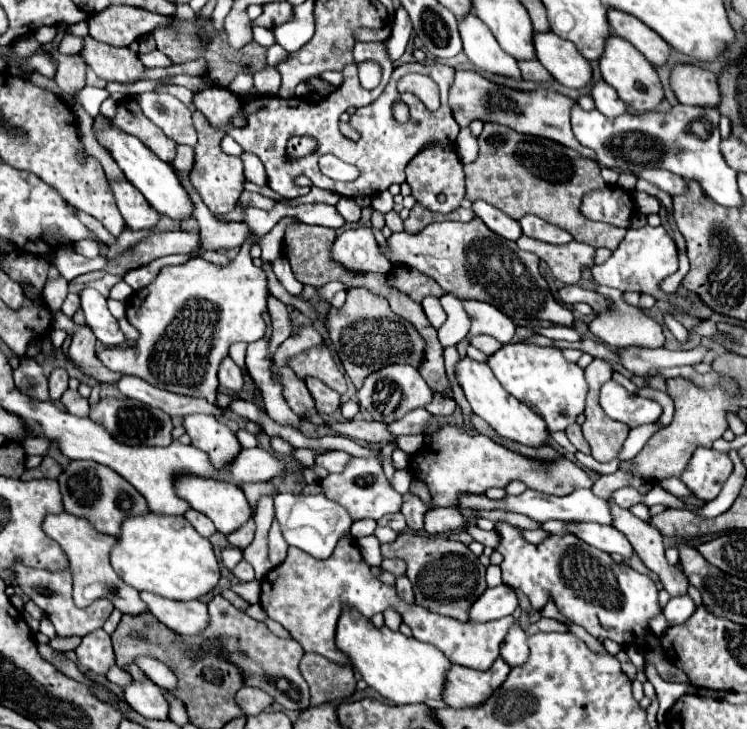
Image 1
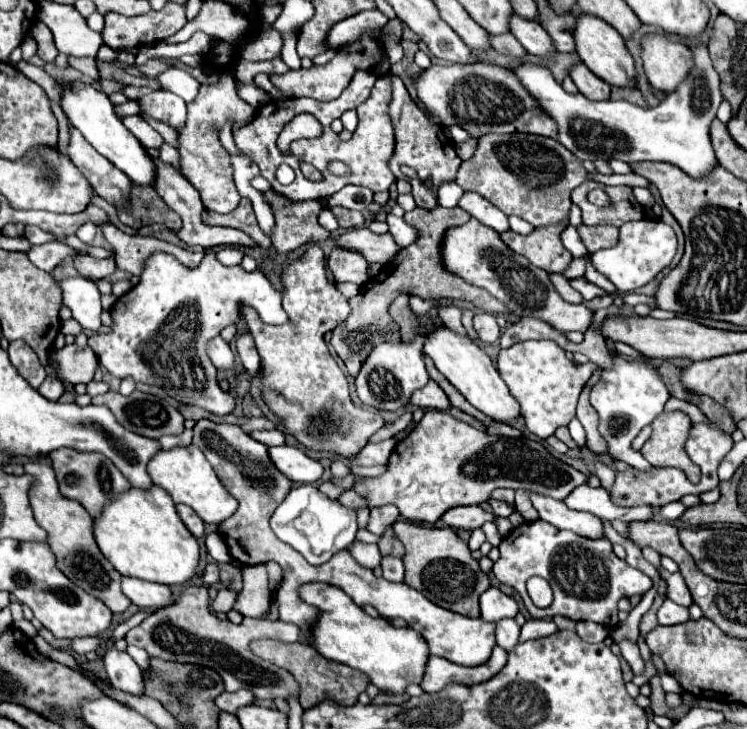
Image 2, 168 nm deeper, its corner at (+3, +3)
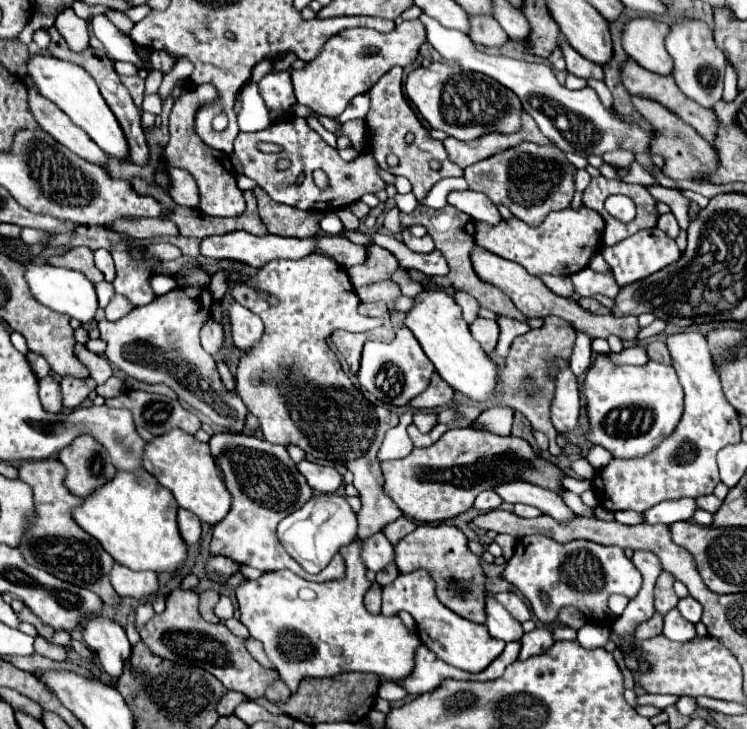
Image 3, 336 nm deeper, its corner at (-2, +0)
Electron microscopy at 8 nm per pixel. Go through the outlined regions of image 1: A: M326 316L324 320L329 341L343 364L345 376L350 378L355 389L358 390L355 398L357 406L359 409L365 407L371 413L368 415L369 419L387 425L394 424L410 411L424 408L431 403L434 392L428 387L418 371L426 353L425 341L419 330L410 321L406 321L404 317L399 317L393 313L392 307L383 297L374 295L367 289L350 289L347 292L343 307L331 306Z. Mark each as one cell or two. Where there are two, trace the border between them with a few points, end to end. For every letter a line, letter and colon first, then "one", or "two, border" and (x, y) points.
A: two, border (417, 368), (404, 363), (387, 364), (372, 372), (363, 381), (359, 389)

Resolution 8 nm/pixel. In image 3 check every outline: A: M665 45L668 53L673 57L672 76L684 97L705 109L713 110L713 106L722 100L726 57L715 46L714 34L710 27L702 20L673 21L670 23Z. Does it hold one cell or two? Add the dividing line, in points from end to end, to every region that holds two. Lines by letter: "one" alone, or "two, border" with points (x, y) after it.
A: one

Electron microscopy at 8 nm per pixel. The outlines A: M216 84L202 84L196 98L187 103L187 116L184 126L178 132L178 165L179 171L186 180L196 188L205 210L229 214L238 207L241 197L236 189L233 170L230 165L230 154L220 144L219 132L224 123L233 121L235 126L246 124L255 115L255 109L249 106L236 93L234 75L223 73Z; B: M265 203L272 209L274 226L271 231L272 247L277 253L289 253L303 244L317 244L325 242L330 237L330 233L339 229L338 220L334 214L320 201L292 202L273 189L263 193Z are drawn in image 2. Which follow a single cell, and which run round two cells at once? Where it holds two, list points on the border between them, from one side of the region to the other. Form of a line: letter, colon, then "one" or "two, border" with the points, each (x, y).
A: one
B: two, border (325, 207), (319, 213), (317, 219), (330, 232)

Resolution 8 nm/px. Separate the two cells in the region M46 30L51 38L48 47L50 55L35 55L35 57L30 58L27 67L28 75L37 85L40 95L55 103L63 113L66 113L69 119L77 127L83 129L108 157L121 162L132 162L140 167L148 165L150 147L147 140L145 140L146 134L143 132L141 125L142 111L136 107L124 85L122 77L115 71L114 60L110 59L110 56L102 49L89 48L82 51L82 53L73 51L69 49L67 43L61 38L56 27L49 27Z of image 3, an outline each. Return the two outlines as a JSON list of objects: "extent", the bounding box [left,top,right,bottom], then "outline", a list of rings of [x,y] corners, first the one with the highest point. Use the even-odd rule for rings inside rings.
[{"extent":[46,27,150,167],"outline":[[[49,27],[49,29],[46,30],[51,38],[48,47],[50,56],[56,57],[56,59],[62,59],[63,61],[75,63],[75,65],[82,67],[87,73],[91,74],[91,77],[97,82],[99,92],[101,92],[103,99],[105,99],[107,105],[109,105],[111,111],[113,111],[113,114],[115,114],[115,118],[119,121],[119,124],[121,124],[121,128],[123,128],[125,133],[125,138],[127,139],[127,142],[129,142],[130,162],[135,163],[135,165],[140,167],[148,165],[150,147],[147,140],[145,140],[146,134],[143,132],[141,125],[142,111],[136,107],[133,99],[131,99],[129,91],[124,85],[122,77],[115,71],[114,60],[110,59],[110,56],[108,56],[102,49],[95,50],[94,48],[89,48],[82,51],[82,53],[73,51],[69,49],[67,43],[61,38],[56,27]]]},{"extent":[27,54,130,162],"outline":[[[40,54],[30,58],[27,71],[37,85],[40,95],[55,103],[63,113],[66,113],[69,119],[83,129],[108,157],[121,162],[130,162],[129,142],[125,138],[123,128],[103,99],[91,74],[75,63]]]}]

